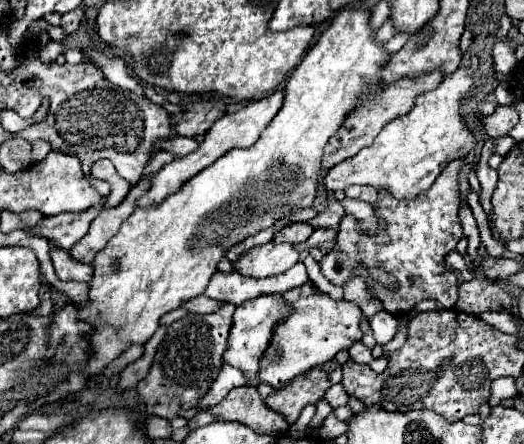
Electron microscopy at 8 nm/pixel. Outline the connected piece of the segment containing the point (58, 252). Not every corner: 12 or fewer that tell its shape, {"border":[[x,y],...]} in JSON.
{"border":[[51,249],[51,261],[61,281],[85,281],[93,267],[77,261],[65,249]]}

